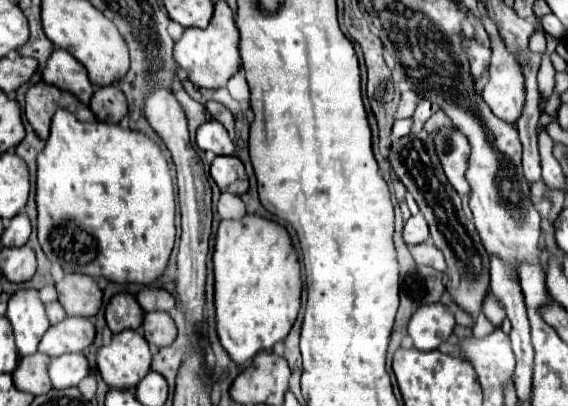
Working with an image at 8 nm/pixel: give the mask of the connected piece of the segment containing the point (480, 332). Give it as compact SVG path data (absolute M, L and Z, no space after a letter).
M480 313L480 315L476 317L476 321L474 321L472 331L474 331L476 337L484 337L484 335L488 335L488 333L494 331L494 325L488 321L488 317L486 317L484 313Z

